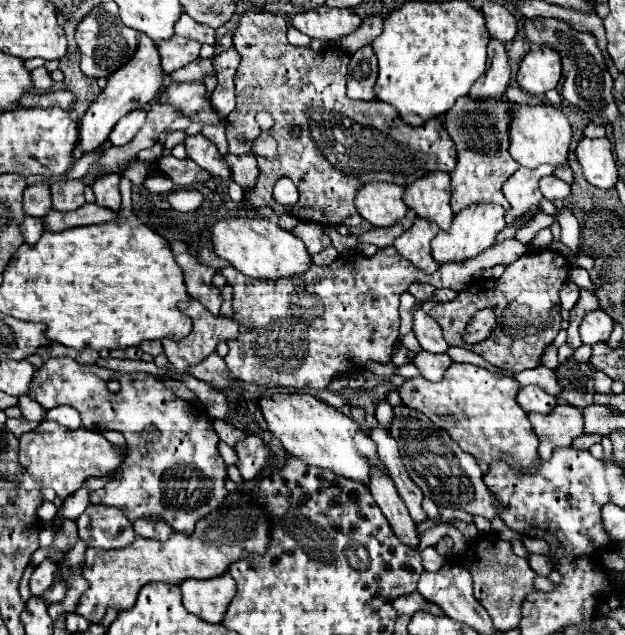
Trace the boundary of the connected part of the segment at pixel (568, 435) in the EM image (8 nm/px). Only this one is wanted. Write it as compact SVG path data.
M557 404L549 414L529 414L529 422L539 438L539 458L549 460L553 448L569 446L573 438L583 434L583 414L569 404Z

